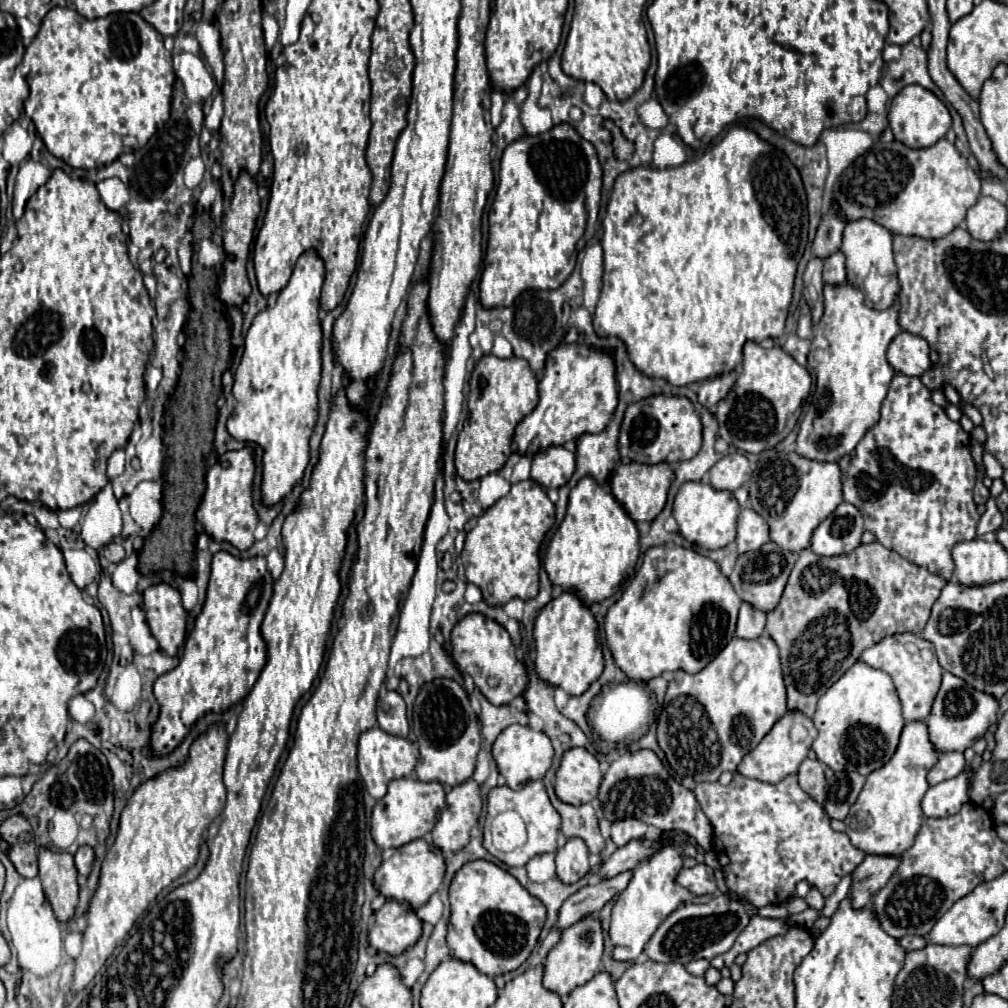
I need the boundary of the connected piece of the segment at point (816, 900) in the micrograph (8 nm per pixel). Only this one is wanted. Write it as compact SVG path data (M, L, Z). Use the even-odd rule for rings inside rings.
M812 886L812 888L810 888L810 892L808 892L808 896L806 896L806 902L808 902L808 906L810 906L810 908L820 910L820 908L824 906L824 896L820 894L820 890L818 890L816 886Z

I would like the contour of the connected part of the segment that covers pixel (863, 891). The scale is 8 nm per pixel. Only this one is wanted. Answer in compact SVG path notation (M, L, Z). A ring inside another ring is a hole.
M866 856L864 862L852 872L852 888L850 888L852 908L854 910L866 908L872 896L886 886L898 864L900 858L894 856Z

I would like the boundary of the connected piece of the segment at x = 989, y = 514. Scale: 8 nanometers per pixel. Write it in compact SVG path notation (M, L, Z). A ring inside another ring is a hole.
M990 498L988 502L986 502L986 512L980 516L980 522L978 522L978 536L982 536L982 534L988 534L988 532L998 532L1000 530L1000 526L1002 526L1002 514L1000 514L1000 510L998 510L998 506L996 506L996 502L994 502L994 498Z

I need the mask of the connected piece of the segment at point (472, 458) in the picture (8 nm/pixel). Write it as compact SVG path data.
M482 356L470 376L468 392L468 420L458 434L456 470L464 480L478 480L486 474L498 472L512 454L512 434L516 424L528 416L538 404L538 380L524 358L496 358Z

